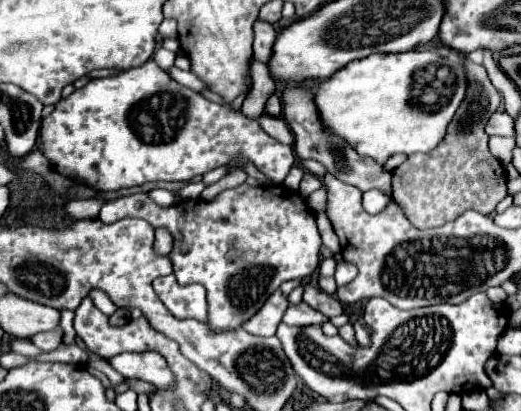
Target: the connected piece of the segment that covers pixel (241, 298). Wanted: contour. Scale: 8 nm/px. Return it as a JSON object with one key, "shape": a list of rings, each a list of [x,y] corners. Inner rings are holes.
{"shape":[[[241,184],[221,192],[213,202],[183,200],[171,208],[159,208],[147,194],[131,194],[107,200],[99,218],[107,224],[121,218],[143,218],[151,226],[165,226],[173,234],[173,272],[179,284],[199,282],[207,288],[207,324],[215,332],[235,330],[255,316],[279,284],[305,278],[319,266],[321,236],[315,214],[307,202],[285,186]]]}

